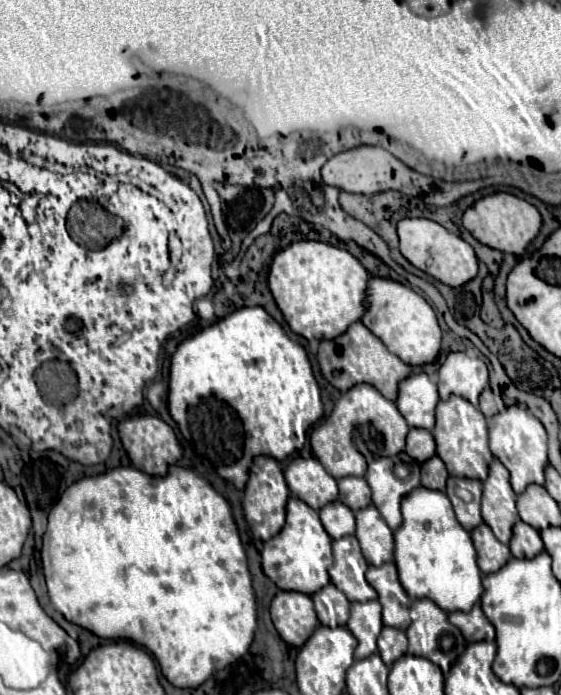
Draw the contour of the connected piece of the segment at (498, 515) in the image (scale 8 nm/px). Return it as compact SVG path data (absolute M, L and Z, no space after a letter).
M496 458L492 460L490 474L484 480L482 518L502 544L512 540L512 528L518 520L516 494L510 486L510 474L506 466Z

